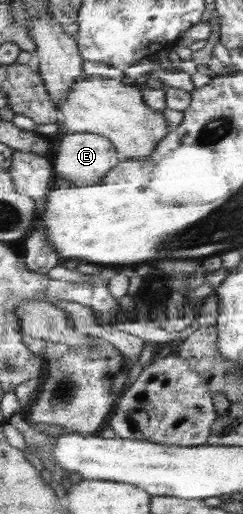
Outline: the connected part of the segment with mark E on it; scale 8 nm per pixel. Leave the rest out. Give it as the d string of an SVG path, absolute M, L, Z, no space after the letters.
M73 133L65 134L62 138L53 168L56 175L65 179L69 185L85 187L102 184L106 180L108 173L122 162L123 158L118 153L115 143L111 139L107 139L105 135Z

